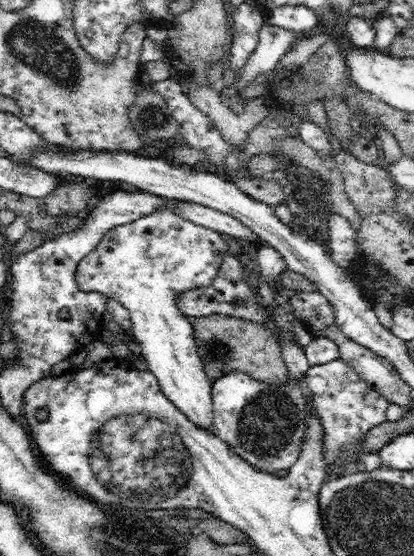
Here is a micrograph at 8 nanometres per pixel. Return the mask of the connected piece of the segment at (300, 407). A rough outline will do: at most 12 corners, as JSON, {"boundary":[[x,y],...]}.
{"boundary":[[341,359],[302,380],[228,372],[213,433],[253,468],[290,469],[310,407],[329,477],[355,472],[388,400]]}

